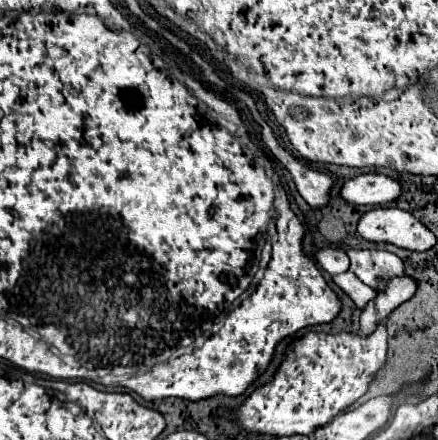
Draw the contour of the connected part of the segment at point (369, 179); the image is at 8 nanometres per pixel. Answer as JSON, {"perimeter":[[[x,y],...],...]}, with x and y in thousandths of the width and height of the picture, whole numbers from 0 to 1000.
{"perimeter":[[[852,391],[792,409],[779,445],[801,464],[888,464],[916,445],[916,418],[893,400]]]}

